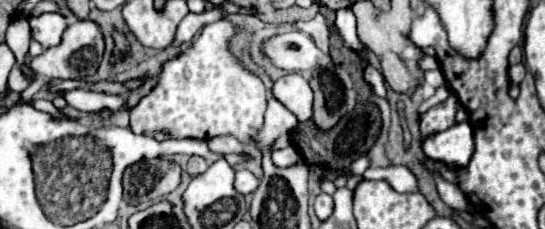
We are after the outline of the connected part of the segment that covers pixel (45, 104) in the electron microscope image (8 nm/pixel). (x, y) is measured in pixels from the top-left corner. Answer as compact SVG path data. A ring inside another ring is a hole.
M37 100L31 101L31 105L35 107L37 110L50 113L50 115L53 115L54 117L66 117L68 119L77 119L72 116L65 115L62 111L59 111L52 103L52 101L48 100Z

